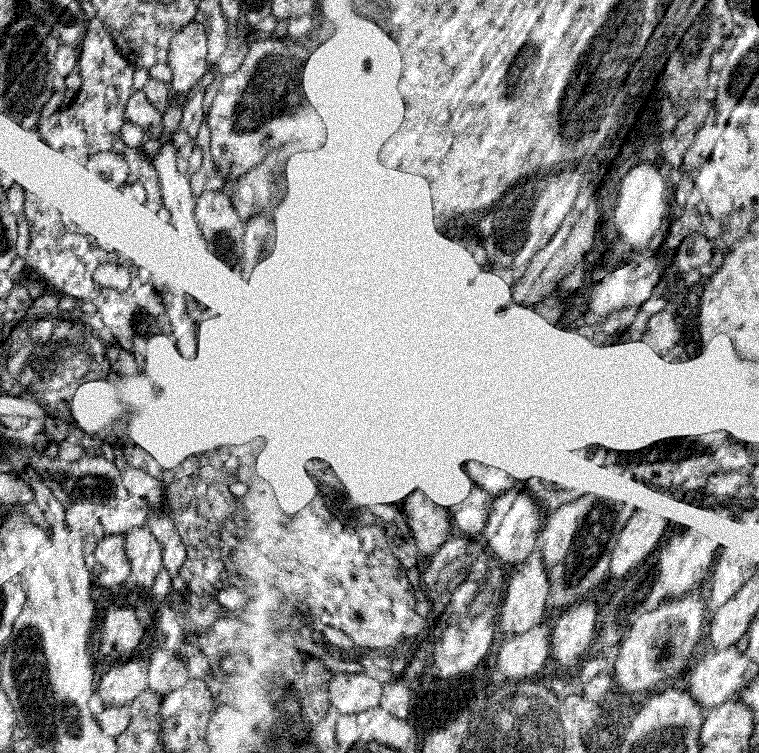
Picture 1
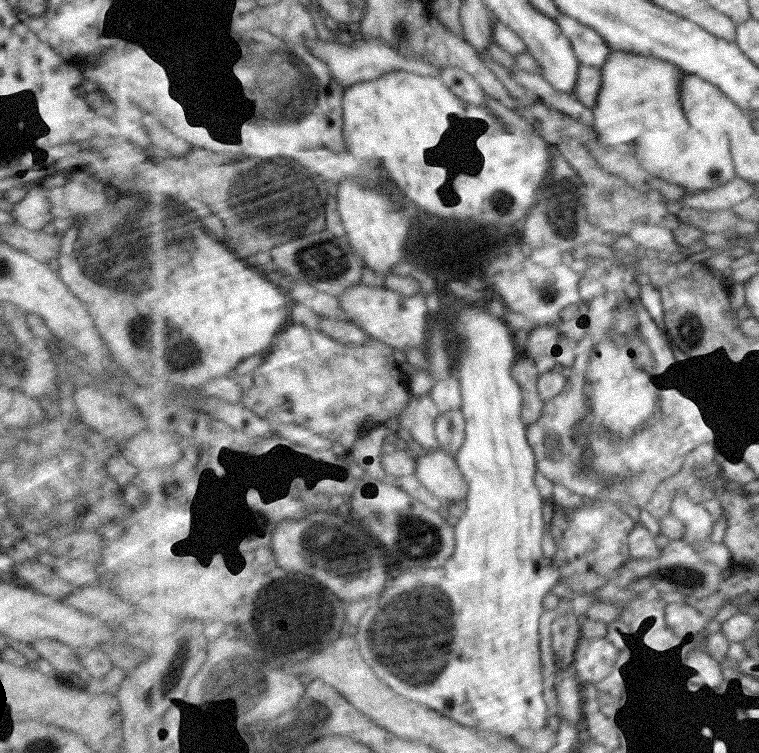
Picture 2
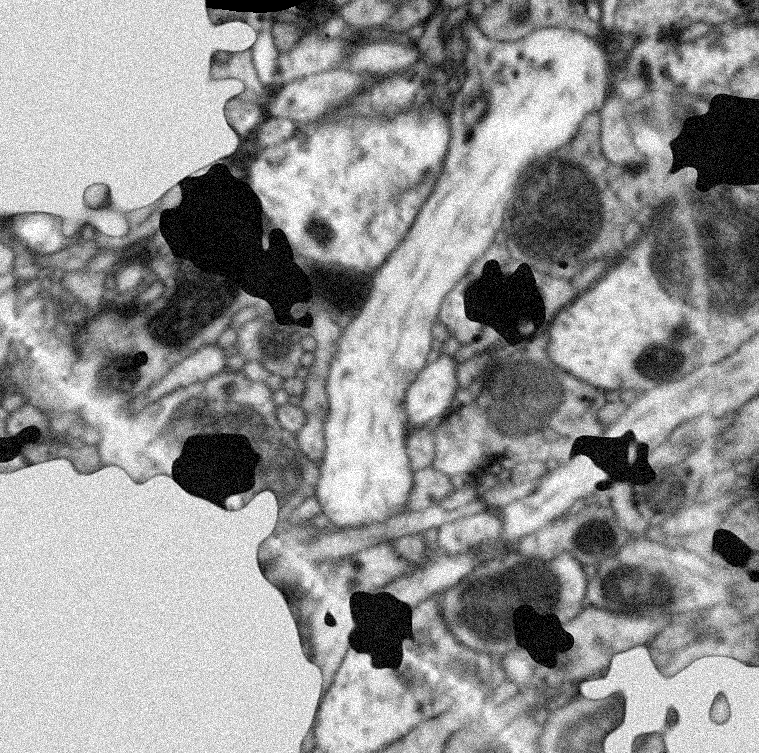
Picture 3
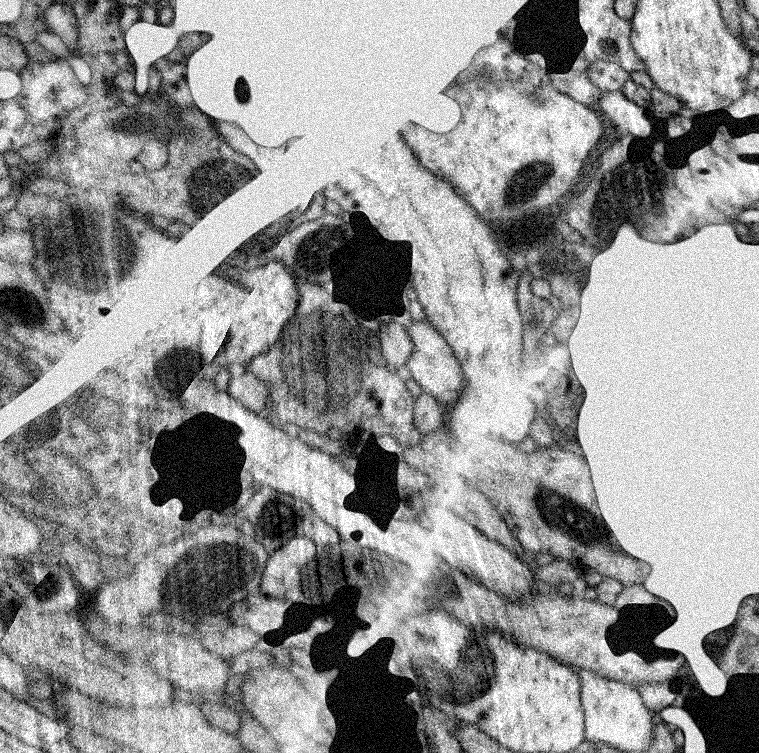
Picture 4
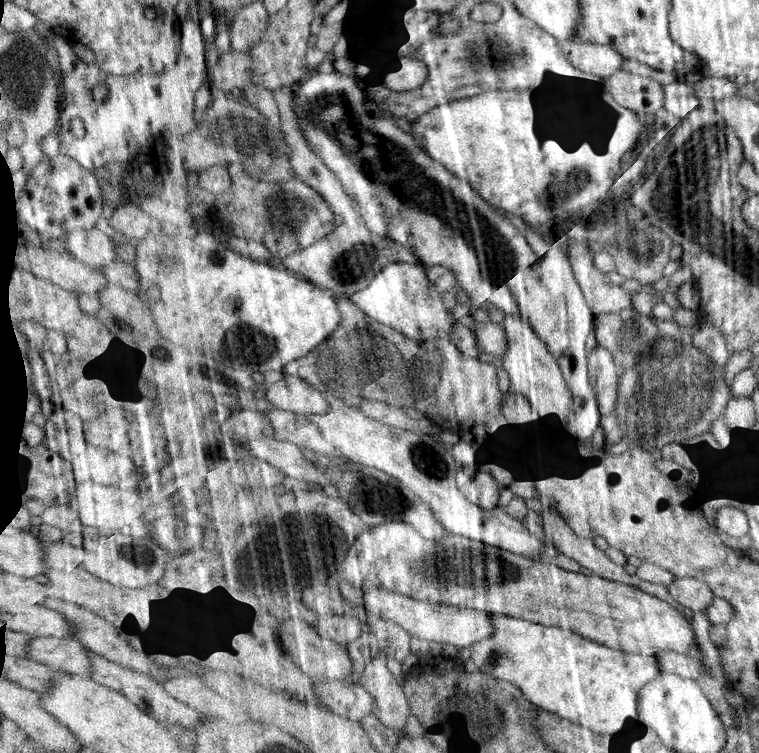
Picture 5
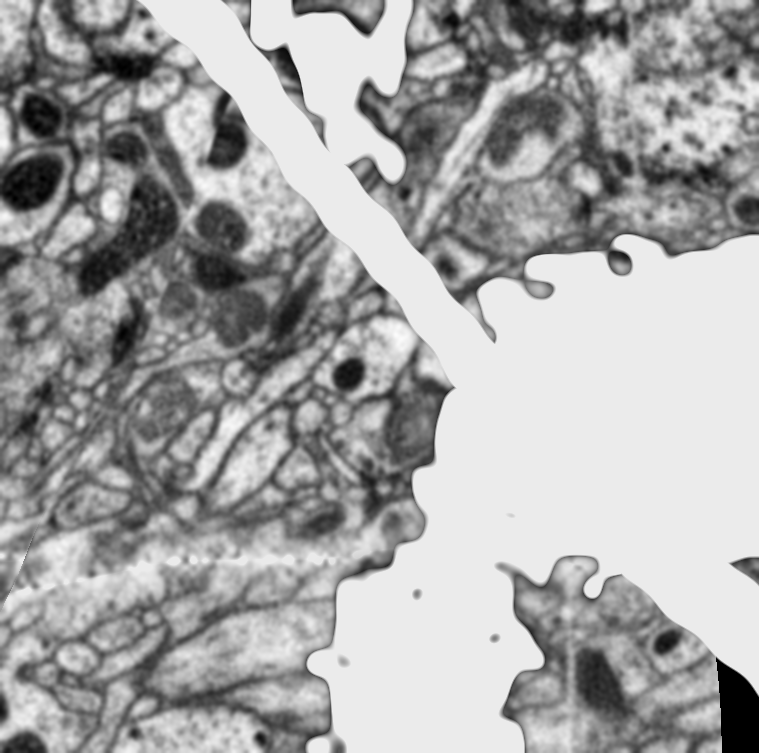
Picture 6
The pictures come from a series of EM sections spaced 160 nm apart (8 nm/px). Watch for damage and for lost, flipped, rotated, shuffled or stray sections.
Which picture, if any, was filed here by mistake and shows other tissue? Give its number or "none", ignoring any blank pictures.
1

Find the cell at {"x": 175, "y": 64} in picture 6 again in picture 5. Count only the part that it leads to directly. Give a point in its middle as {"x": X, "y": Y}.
{"x": 593, "y": 58}

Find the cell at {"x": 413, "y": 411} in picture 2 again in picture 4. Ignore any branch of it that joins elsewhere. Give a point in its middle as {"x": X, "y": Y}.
{"x": 577, "y": 509}

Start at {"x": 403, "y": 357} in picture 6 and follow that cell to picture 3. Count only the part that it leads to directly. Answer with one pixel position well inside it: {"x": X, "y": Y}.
{"x": 459, "y": 313}

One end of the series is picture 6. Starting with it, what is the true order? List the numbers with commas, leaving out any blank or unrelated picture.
6, 5, 4, 3, 2

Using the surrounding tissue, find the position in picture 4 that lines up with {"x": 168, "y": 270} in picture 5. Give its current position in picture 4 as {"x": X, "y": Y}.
{"x": 89, "y": 256}

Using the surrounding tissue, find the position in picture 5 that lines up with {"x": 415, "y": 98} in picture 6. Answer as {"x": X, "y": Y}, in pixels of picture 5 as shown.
{"x": 386, "y": 108}

